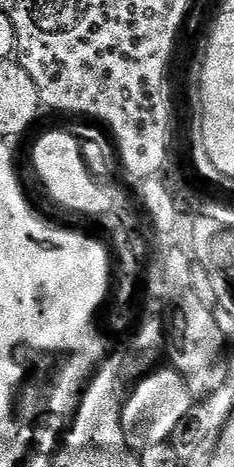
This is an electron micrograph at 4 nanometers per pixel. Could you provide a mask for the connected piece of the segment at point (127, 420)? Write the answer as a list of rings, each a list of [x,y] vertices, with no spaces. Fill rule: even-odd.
[[[169,366],[155,368],[131,388],[134,389],[131,390],[130,397],[127,400],[125,397],[122,404],[122,425],[124,426],[124,438],[135,450],[169,440],[180,418],[184,418],[184,414],[188,414],[188,410],[196,402],[196,397],[188,390],[182,375]]]

